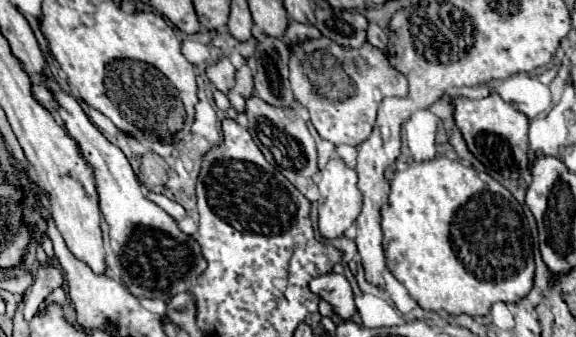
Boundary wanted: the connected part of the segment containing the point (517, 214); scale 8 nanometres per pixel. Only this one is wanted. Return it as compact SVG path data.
M438 157L408 165L394 175L390 185L392 191L382 207L386 267L424 311L484 317L496 301L516 303L530 293L534 281L534 255L528 219L520 203L496 179L460 161Z

